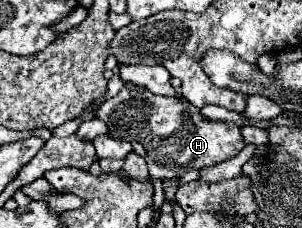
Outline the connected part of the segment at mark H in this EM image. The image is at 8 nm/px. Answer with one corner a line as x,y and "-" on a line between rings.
123,86
117,96
101,104
97,118
101,118
109,132
131,142
133,152
143,156
149,174
155,180
183,176
187,170
209,168
223,160
229,160
245,146
241,140
241,128
229,122
209,122
201,118
199,108
185,98
157,96
149,90
131,90

